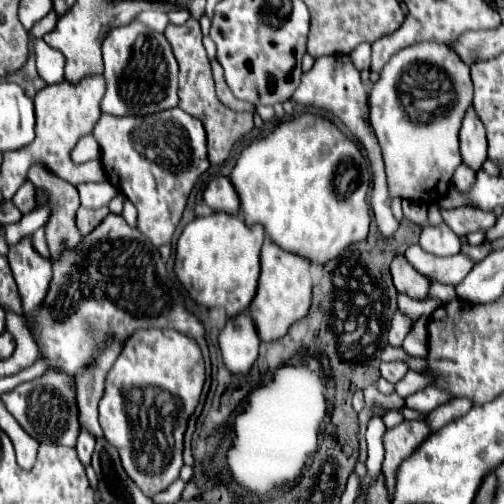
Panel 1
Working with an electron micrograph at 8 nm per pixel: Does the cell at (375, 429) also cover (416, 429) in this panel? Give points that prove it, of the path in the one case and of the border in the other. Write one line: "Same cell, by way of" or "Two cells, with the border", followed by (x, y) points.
Two cells, with the border (381, 471), (383, 455), (385, 453), (385, 448), (383, 447), (383, 437), (385, 436), (387, 429)

